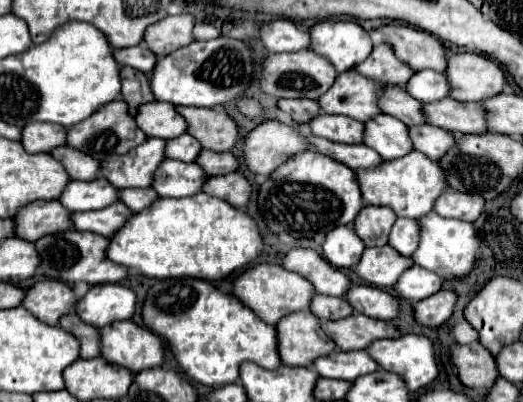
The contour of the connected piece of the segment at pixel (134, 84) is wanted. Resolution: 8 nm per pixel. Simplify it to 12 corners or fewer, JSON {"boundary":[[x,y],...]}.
{"boundary":[[119,70],[121,98],[131,116],[139,104],[155,100],[147,74]]}

